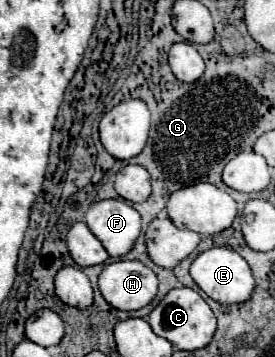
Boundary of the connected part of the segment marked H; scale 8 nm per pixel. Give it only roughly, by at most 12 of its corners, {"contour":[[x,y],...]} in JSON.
{"contour":[[137,260],[99,274],[103,298],[139,310],[157,294],[157,276]]}

